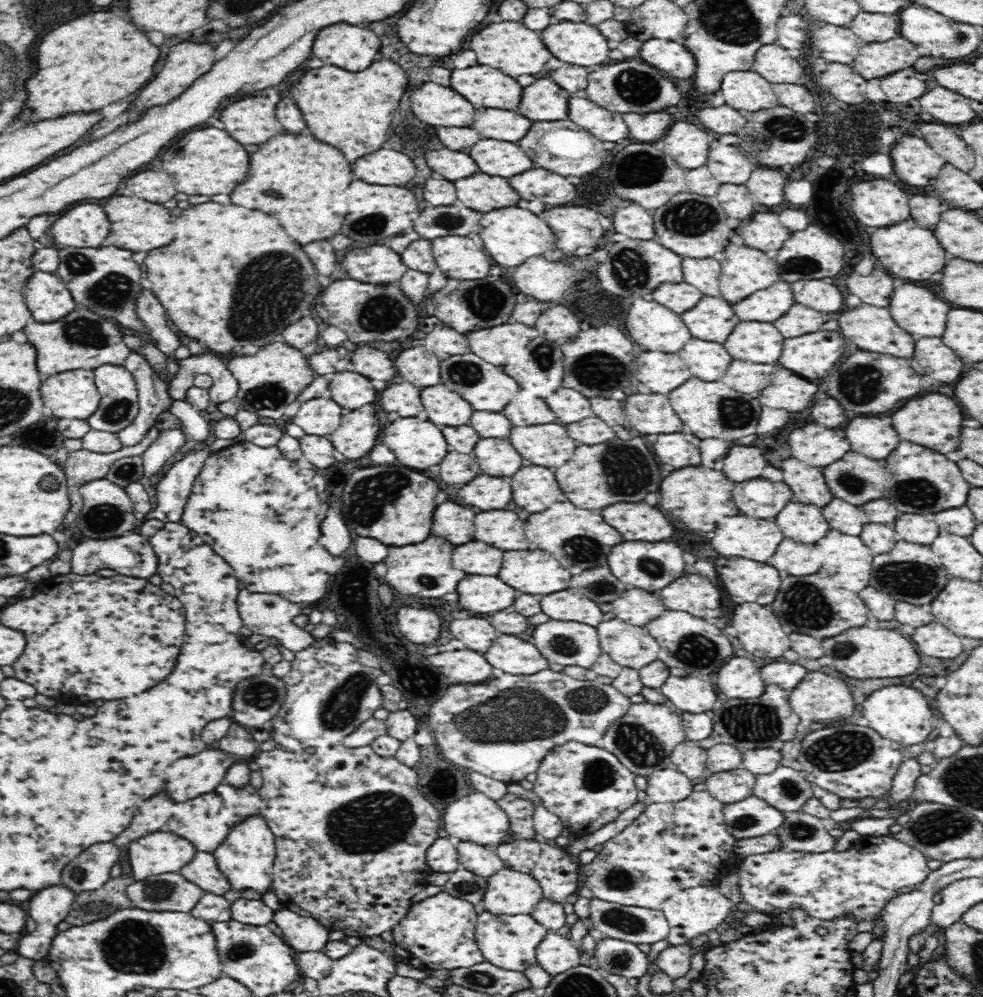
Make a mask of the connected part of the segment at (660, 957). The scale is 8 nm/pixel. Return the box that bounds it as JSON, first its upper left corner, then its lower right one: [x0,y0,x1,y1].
[652,941,714,979]

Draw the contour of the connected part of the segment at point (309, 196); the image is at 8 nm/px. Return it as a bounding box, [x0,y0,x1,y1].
[232,132,354,244]

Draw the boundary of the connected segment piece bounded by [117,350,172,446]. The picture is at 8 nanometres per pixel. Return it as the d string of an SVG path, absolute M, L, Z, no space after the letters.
M132 350L128 355L125 367L137 384L139 411L132 424L117 433L117 437L124 446L136 446L155 426L158 414L170 408L172 398L166 383L162 383L162 379L152 371L150 363L136 351Z

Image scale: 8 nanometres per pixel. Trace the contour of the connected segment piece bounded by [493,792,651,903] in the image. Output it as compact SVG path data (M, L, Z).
M506 792L500 800L497 801L498 806L508 815L509 820L509 838L502 844L493 847L496 854L502 859L504 867L514 869L516 872L528 873L534 877L544 899L548 899L555 903L563 903L570 894L577 894L580 887L581 866L577 860L577 855L582 850L592 850L596 844L604 844L607 840L618 836L638 818L638 815L650 804L650 800L638 800L630 808L627 808L614 822L610 822L608 826L604 826L600 831L594 832L582 839L574 839L569 846L562 847L558 843L551 843L538 838L534 829L534 811L538 804L533 801Z

